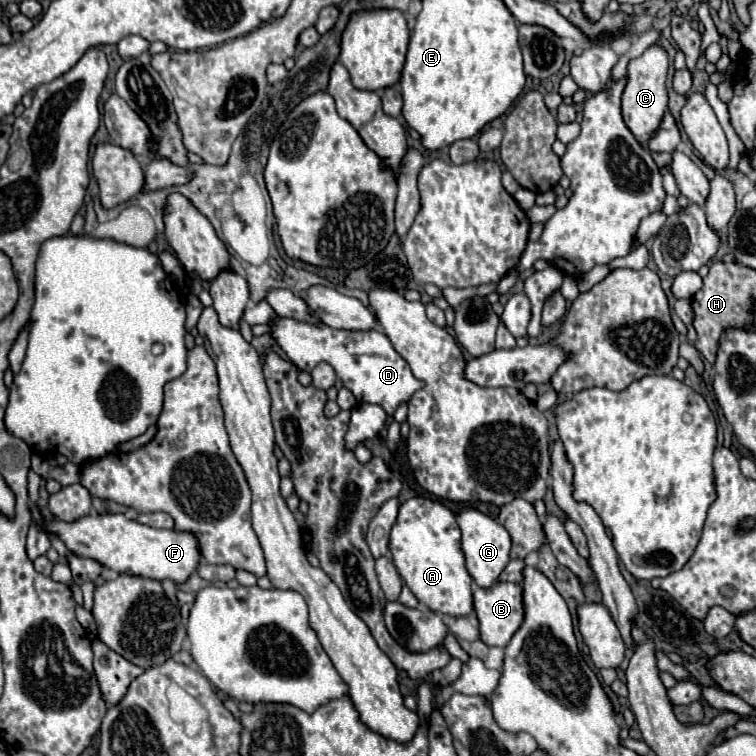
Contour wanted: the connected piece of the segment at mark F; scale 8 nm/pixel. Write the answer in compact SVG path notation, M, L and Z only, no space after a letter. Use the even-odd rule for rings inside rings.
M123 514L107 516L85 516L75 522L59 522L55 518L45 518L45 528L59 534L65 546L77 556L97 560L105 568L111 568L119 574L133 572L141 578L153 580L173 580L175 584L185 584L191 574L197 572L201 562L199 540L193 532L183 530L159 530L145 526L137 520L129 520Z

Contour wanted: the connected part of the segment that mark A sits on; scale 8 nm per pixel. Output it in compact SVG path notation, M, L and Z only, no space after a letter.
M411 498L401 504L397 524L389 536L389 550L395 568L421 604L433 612L453 618L469 616L473 612L473 578L465 568L465 554L461 550L461 530L455 514L437 500Z

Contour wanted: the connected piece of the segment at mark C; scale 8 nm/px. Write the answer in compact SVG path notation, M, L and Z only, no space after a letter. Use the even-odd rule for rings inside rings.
M655 44L647 48L641 58L631 60L627 68L627 86L623 92L623 120L643 148L649 146L649 140L659 130L663 114L667 110L667 88L665 88L667 66L669 66L667 52L659 48L659 44Z

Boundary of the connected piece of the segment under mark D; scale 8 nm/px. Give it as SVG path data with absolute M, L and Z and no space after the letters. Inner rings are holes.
M281 318L277 324L271 324L271 328L275 342L299 370L311 372L319 362L329 362L335 368L337 376L343 380L345 388L353 392L357 402L379 404L389 416L393 416L401 404L409 402L411 396L423 388L423 382L413 376L409 364L395 352L393 344L383 332L335 330L325 324L315 326L291 318Z

